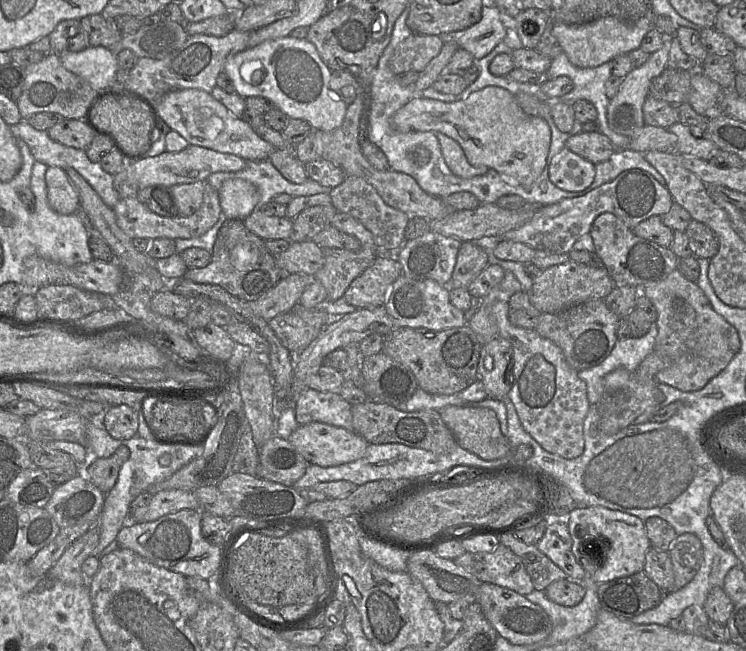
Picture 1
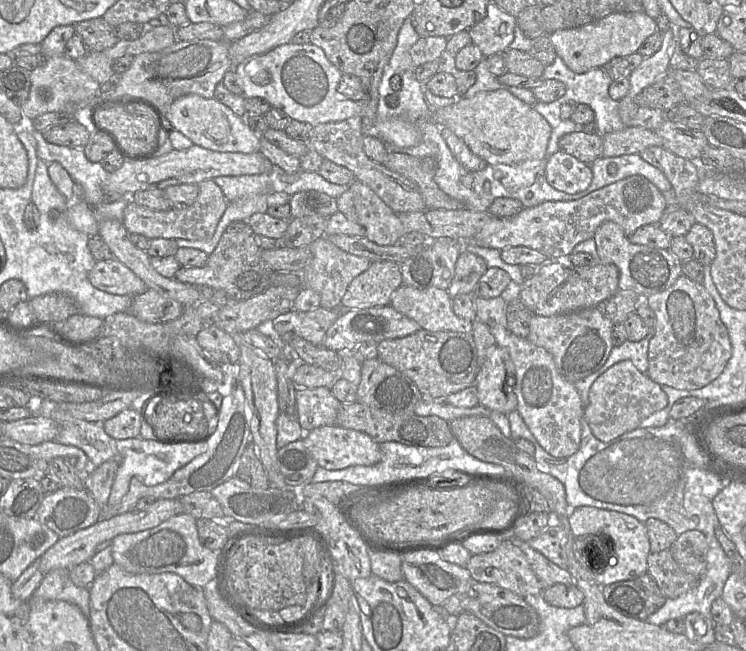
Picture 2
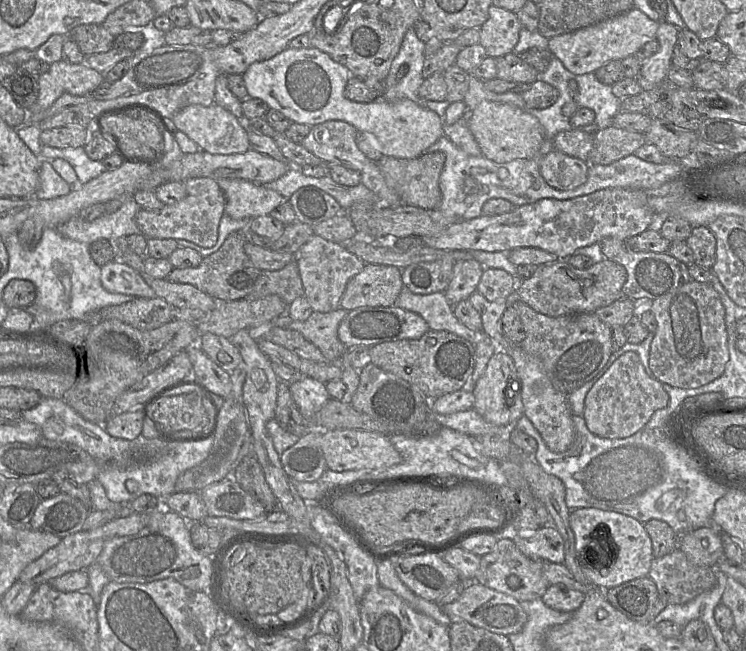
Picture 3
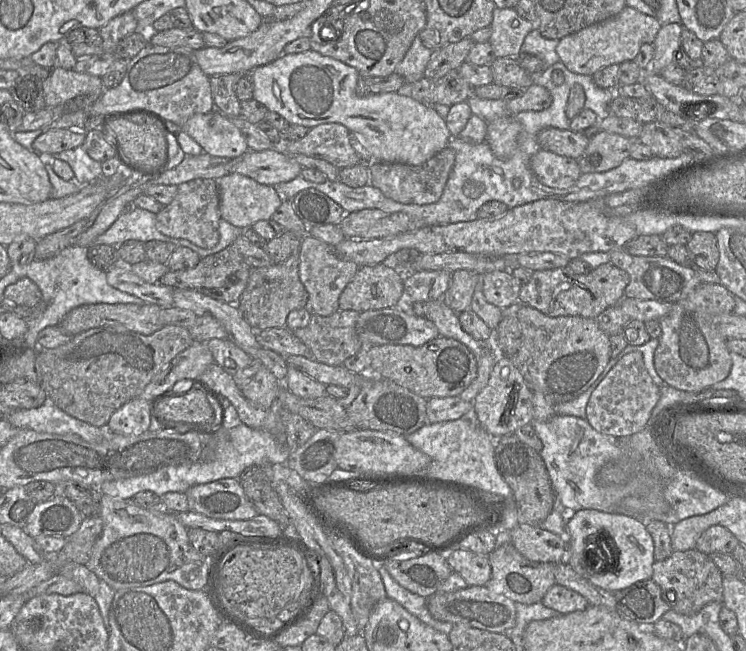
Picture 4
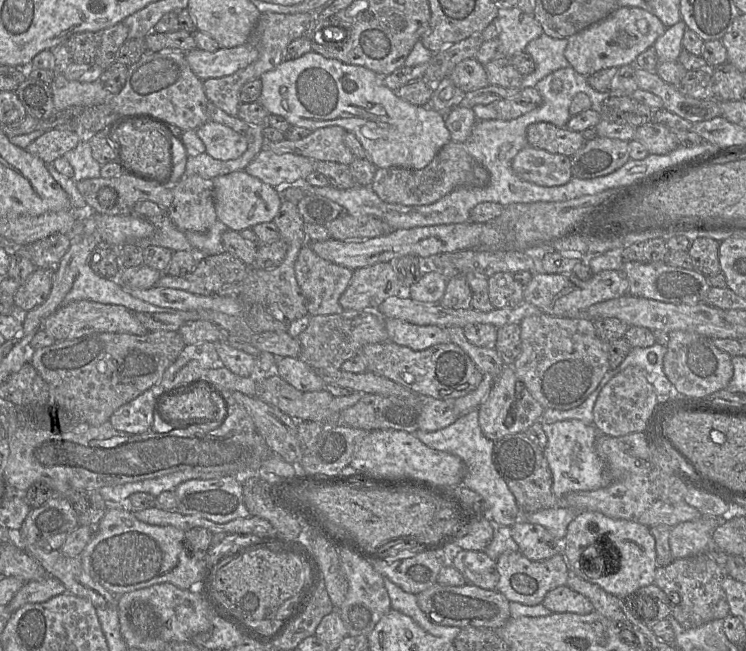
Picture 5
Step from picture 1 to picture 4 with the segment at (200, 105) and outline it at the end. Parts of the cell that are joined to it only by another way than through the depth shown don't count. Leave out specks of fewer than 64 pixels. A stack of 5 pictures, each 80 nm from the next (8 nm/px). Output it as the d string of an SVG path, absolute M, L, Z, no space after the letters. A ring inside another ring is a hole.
M216 109L193 115L181 126L181 130L192 137L203 152L212 156L235 158L248 151L241 131Z

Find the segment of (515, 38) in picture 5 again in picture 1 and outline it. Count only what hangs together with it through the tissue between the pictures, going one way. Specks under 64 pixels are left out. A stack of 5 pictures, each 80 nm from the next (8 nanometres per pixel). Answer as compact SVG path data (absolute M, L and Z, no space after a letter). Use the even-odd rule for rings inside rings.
M482 5L481 19L467 29L440 34L446 42L455 42L469 51L476 60L489 54L507 35L504 15L496 6Z

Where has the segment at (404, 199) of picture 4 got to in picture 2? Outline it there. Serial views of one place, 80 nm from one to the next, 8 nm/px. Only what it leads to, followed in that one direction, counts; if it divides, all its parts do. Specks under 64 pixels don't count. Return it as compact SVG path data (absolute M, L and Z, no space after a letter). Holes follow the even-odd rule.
M389 151L382 164L413 182L422 194L427 209L465 208L462 202L445 194L436 184L434 176L437 161L434 158L418 158L406 153Z

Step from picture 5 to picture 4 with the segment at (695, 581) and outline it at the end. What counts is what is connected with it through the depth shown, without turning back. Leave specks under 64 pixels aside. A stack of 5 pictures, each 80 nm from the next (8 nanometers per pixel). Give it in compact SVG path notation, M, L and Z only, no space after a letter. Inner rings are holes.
M696 549L673 551L669 558L655 561L651 579L660 587L670 609L682 615L694 615L709 603L723 601L723 574L709 555Z

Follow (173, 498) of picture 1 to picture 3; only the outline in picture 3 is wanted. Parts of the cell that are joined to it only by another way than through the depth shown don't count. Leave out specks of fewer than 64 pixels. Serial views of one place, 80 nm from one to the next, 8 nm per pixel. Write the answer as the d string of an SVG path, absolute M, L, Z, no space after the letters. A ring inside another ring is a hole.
M137 513L116 518L103 526L89 531L78 531L64 538L53 548L47 550L38 559L28 564L20 573L18 580L24 583L40 585L44 582L77 570L87 570L100 555L105 543L114 537L135 535L149 523L149 513Z

